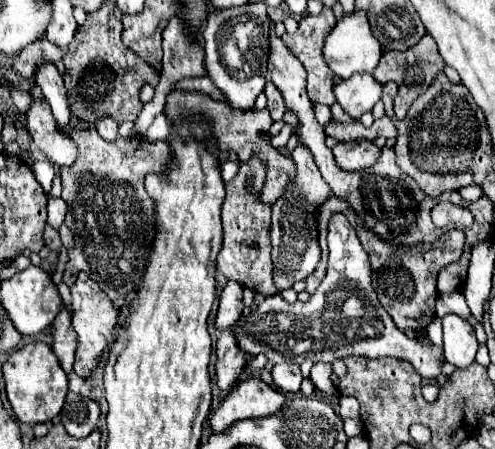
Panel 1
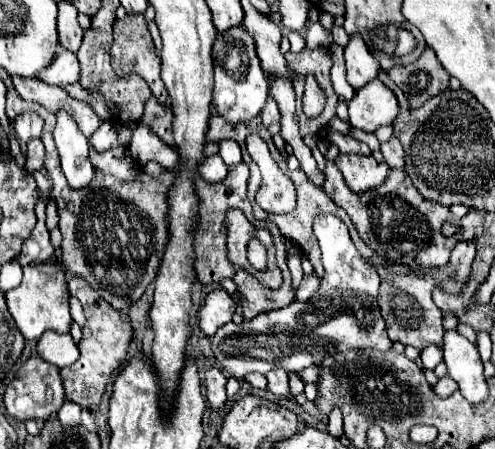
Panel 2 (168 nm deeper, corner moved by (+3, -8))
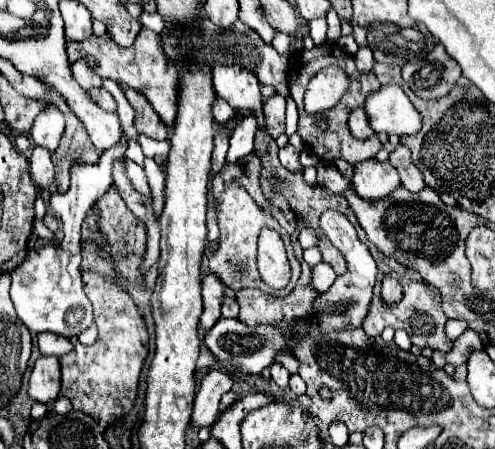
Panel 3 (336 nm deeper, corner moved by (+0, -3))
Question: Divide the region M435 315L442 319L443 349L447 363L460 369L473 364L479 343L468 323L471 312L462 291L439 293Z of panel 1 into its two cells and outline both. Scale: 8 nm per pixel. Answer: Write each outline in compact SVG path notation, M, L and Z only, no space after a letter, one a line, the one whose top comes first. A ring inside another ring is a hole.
M462 291L439 293L435 303L435 315L442 318L447 313L457 314L463 320L468 321L471 312Z
M447 313L441 318L444 335L444 357L453 367L467 368L474 363L479 343L467 320Z

